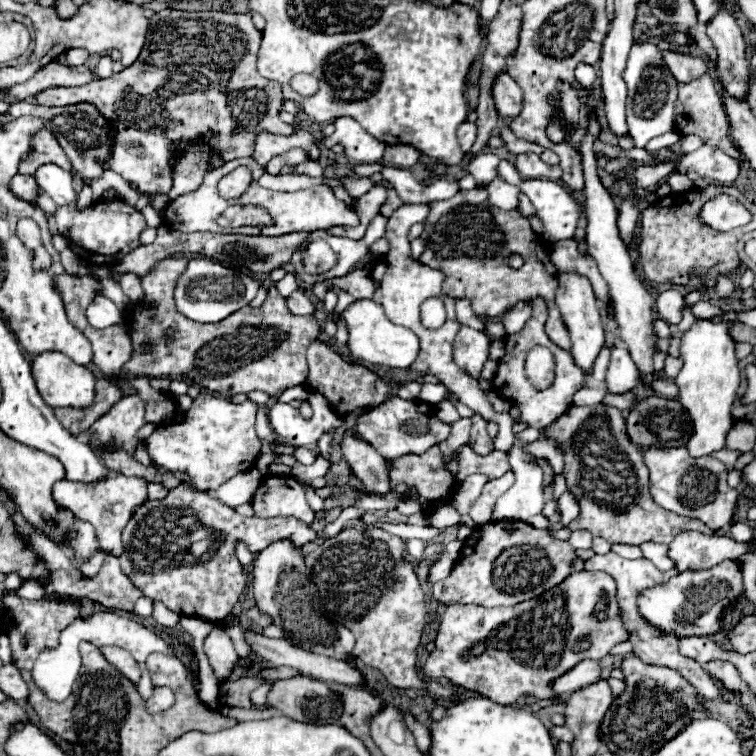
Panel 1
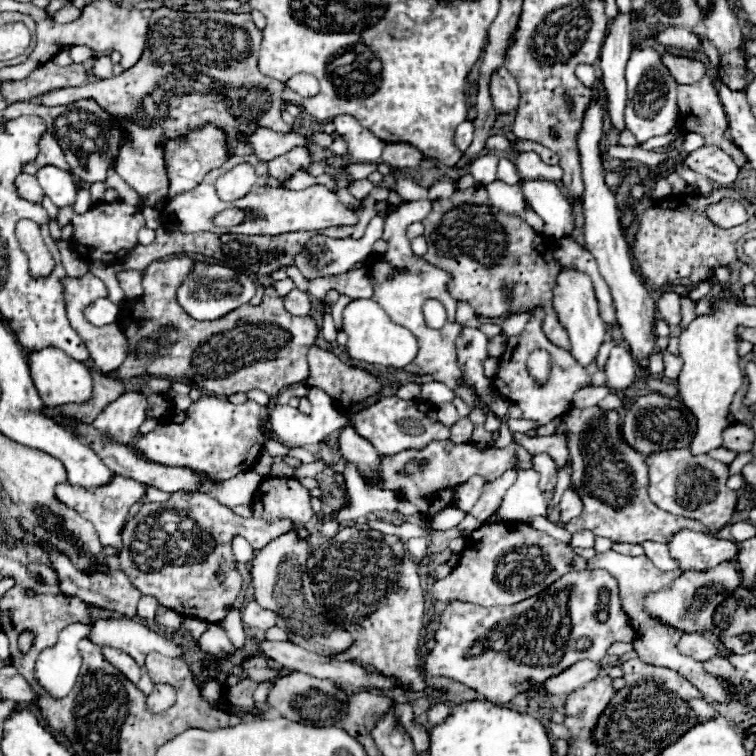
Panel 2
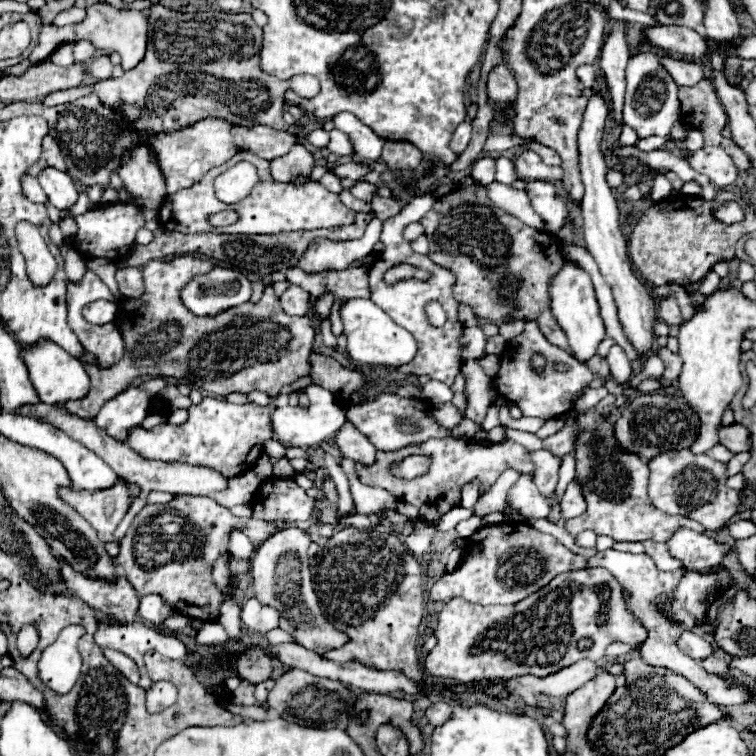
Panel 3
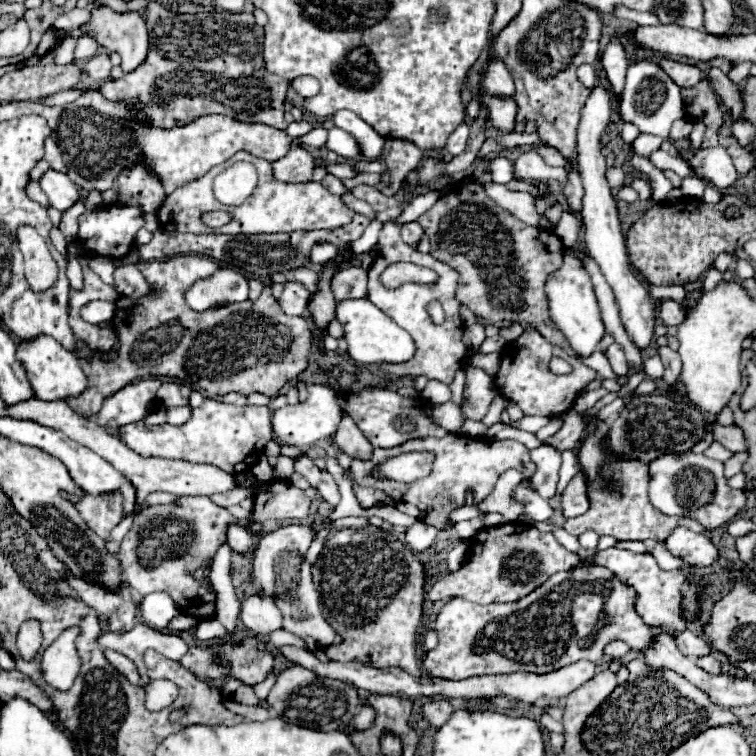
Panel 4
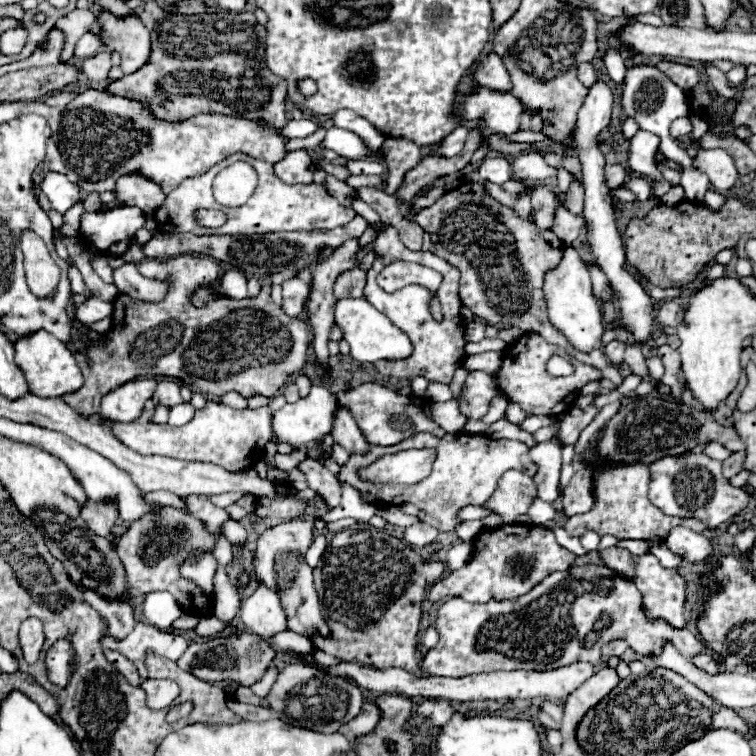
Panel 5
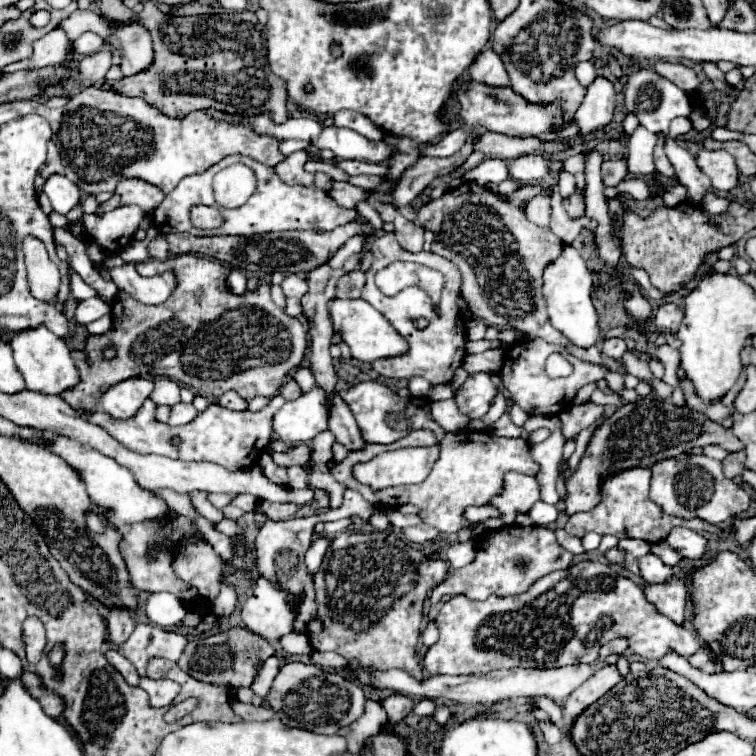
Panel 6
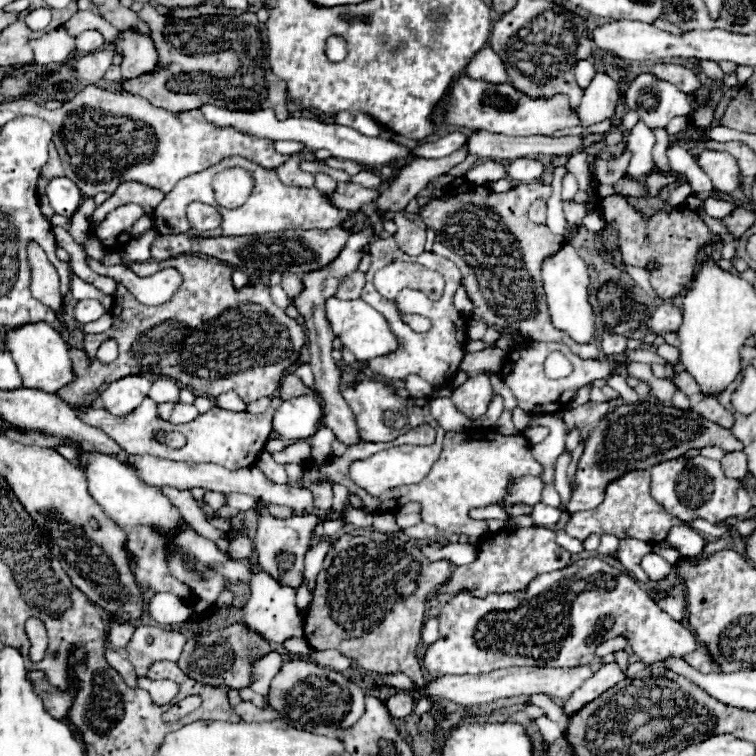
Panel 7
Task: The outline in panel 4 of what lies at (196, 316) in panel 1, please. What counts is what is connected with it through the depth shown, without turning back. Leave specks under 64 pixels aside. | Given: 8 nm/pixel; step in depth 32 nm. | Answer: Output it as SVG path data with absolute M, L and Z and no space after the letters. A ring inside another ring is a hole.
M218 270L212 278L196 282L186 292L186 302L194 310L206 310L218 302L242 302L248 298L248 280L234 270Z

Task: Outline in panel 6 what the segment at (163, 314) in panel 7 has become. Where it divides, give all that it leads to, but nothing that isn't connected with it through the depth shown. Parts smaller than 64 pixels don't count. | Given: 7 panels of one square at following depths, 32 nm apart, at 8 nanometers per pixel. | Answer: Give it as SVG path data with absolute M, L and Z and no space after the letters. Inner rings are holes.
M178 256L166 262L150 260L150 262L134 264L134 268L140 276L154 276L164 270L174 270L180 280L178 288L172 292L172 296L164 304L158 304L158 306L146 306L134 300L124 290L118 290L116 298L112 300L112 320L114 320L112 328L106 334L90 334L86 338L86 346L82 352L86 356L86 362L76 364L80 382L60 392L60 398L64 398L64 402L68 402L72 408L84 410L84 412L94 410L94 404L98 402L100 394L104 394L104 390L108 390L112 384L124 378L142 376L142 374L160 374L160 376L170 376L174 380L182 380L192 390L204 396L220 396L228 390L234 390L246 402L258 396L272 398L282 386L282 382L286 382L286 378L300 366L304 350L308 346L308 328L300 320L286 316L284 310L272 302L270 286L260 284L258 290L254 292L246 290L242 296L234 296L226 284L230 268L222 266L220 262L196 258L196 256ZM228 310L232 312L232 330L220 330L218 326L216 330L210 330L210 324L212 322L220 324L220 318L224 318ZM108 342L114 342L118 348L118 356L112 362L106 362L100 358L100 350Z

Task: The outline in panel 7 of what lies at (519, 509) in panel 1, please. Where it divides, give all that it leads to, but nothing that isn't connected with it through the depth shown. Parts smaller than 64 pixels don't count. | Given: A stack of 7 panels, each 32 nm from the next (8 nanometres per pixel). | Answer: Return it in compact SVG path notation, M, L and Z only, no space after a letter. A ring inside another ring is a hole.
M536 504L534 506L534 512L532 512L534 524L540 526L540 528L546 528L550 524L558 524L560 522L560 516L562 516L562 512L558 508L544 506L544 504Z

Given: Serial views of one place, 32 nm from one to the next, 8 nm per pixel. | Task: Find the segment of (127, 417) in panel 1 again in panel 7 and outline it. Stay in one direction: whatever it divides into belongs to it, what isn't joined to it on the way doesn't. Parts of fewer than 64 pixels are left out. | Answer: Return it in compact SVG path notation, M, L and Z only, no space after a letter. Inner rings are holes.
M130 374L124 376L116 382L110 382L106 386L106 390L100 394L102 396L102 404L112 412L112 414L128 414L132 412L136 406L140 406L142 398L148 394L152 382L146 380L140 374Z

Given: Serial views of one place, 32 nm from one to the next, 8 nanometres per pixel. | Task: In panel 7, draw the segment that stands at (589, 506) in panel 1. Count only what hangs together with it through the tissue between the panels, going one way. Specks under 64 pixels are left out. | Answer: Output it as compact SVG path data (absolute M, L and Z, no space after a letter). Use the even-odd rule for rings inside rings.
M632 470L632 474L624 474L624 478L612 482L606 490L604 502L594 512L582 512L582 516L570 516L566 524L566 534L584 542L590 534L612 534L618 540L636 538L642 542L662 542L668 530L676 524L686 524L696 532L712 534L712 536L725 537L730 531L729 526L712 526L710 522L682 522L680 518L668 514L652 496L650 496L650 472L648 470Z

